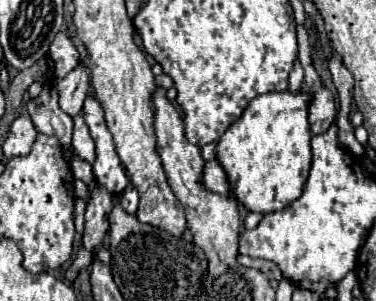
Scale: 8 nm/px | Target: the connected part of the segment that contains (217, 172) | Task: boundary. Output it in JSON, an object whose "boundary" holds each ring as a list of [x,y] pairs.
{"boundary":[[[211,160],[205,164],[205,172],[203,172],[203,184],[207,190],[217,192],[221,196],[229,196],[231,194],[231,186],[229,186],[229,178],[223,170],[223,166],[217,160]]]}

